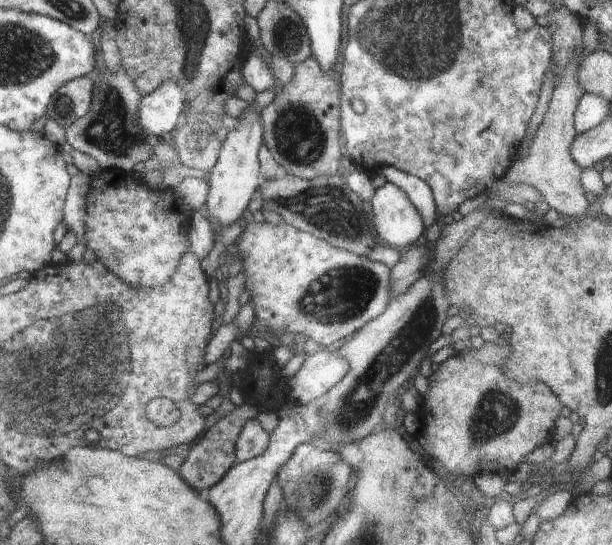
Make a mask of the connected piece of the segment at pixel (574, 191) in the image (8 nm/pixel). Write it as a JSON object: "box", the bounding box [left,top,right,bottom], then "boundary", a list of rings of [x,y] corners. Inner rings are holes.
{"box":[504,48,590,217],"boundary":[[[583,48],[578,58],[578,64],[571,63],[563,70],[563,75],[555,84],[548,110],[546,110],[536,135],[531,140],[529,155],[522,160],[515,160],[504,177],[504,180],[511,185],[522,183],[537,188],[542,200],[550,208],[554,208],[561,215],[567,214],[576,217],[581,217],[590,206],[580,182],[581,168],[575,163],[575,160],[572,160],[569,149],[577,135],[573,125],[573,116],[578,101],[584,94],[577,79],[577,72],[579,64],[589,54],[584,52]]]}

